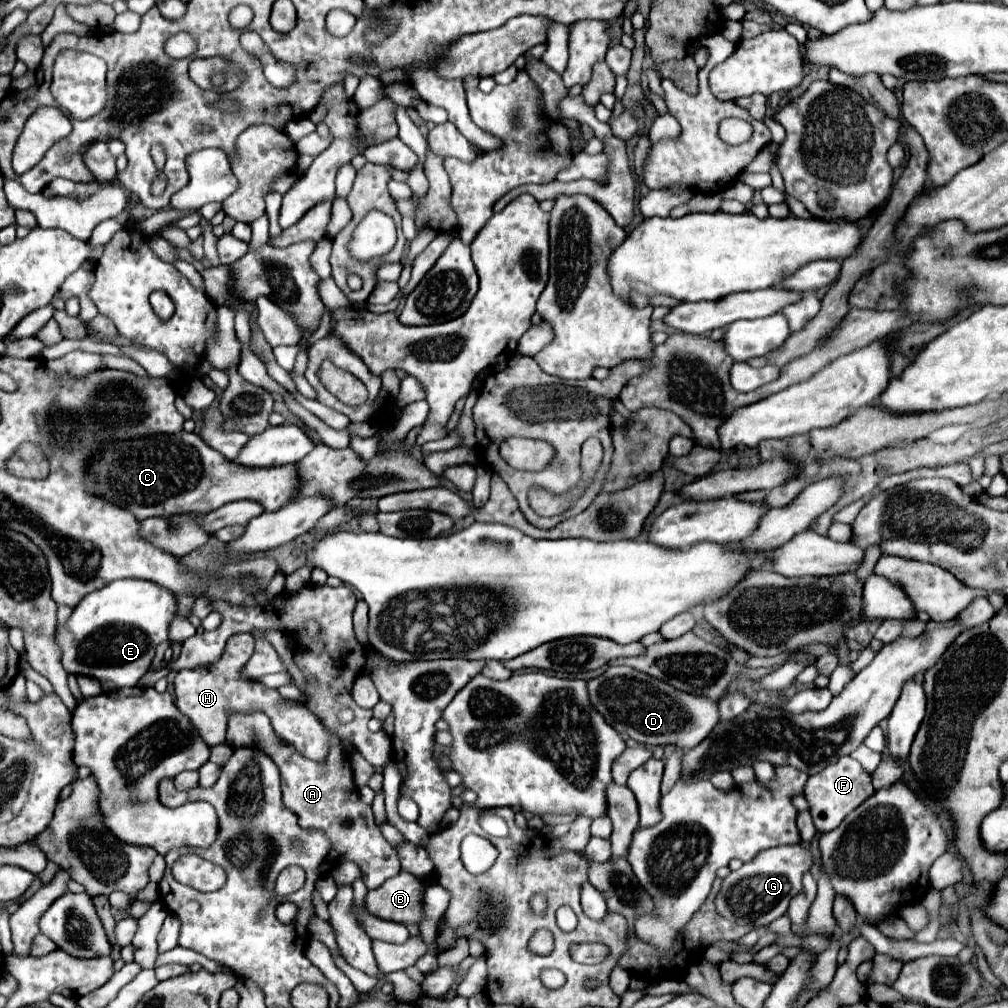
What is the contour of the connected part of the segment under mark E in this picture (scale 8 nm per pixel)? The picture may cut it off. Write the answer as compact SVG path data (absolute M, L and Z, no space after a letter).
M119 579L89 593L69 621L57 629L57 643L63 651L63 667L71 675L85 675L99 681L113 681L121 687L135 687L147 673L155 647L169 641L169 625L177 615L175 595L151 581Z

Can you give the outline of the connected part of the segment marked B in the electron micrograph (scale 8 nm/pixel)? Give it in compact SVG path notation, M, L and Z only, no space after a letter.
M401 871L387 879L379 889L367 893L367 909L381 919L397 923L415 923L423 919L423 883L419 877Z

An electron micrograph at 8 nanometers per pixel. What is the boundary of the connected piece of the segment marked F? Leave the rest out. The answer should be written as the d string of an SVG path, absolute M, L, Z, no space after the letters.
M841 757L837 763L827 765L827 769L809 777L805 787L805 799L811 805L811 815L819 833L827 833L839 827L839 823L873 793L875 791L871 785L871 775L853 757Z

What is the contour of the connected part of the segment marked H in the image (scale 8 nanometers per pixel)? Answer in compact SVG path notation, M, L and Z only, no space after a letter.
M237 633L227 641L225 653L217 663L209 667L199 667L193 671L189 669L179 671L175 677L175 697L177 697L179 711L185 717L189 717L193 727L199 731L201 739L207 741L211 747L225 743L227 711L245 711L245 713L265 711L271 719L273 729L281 739L285 739L287 743L291 741L295 751L299 751L303 757L317 763L325 763L329 747L339 745L339 739L331 735L319 723L319 719L313 713L309 713L305 707L301 707L295 701L285 701L285 697L277 693L277 689L267 689L259 683L251 683L241 677L241 669L252 656L254 647L255 639L251 633Z

